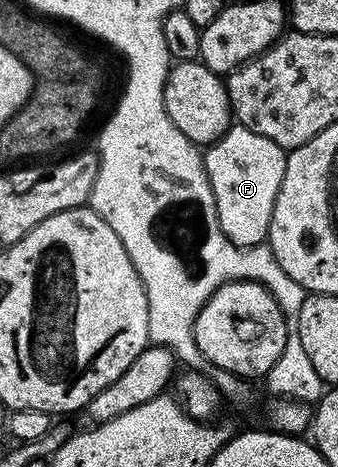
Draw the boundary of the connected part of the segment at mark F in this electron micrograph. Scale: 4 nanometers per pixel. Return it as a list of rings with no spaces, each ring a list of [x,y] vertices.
[[[238,124],[206,147],[203,166],[213,188],[219,223],[230,242],[238,246],[261,246],[268,241],[286,163],[287,154],[273,140],[265,140],[265,136],[257,136],[257,132]]]

